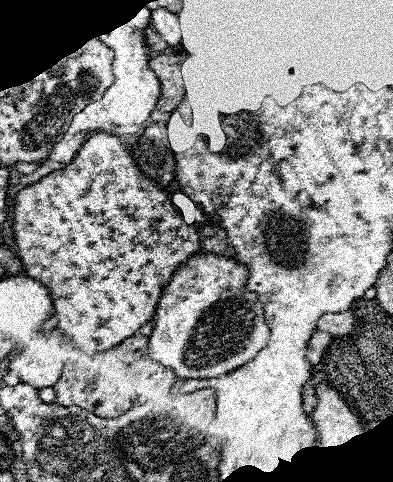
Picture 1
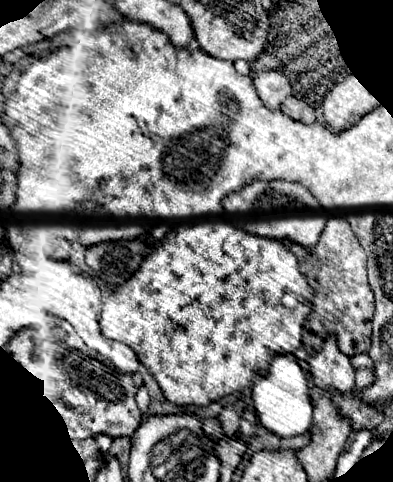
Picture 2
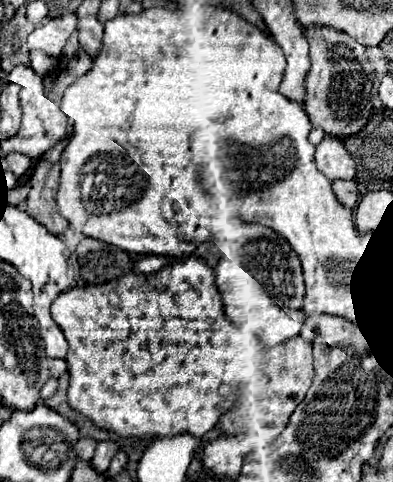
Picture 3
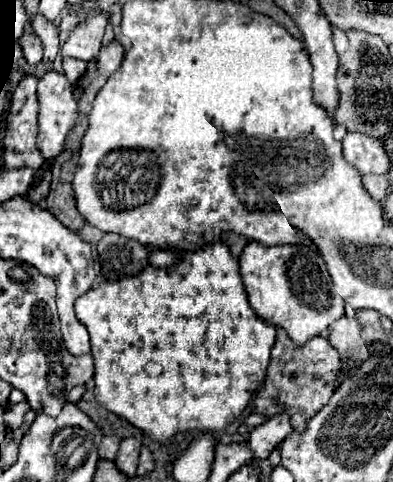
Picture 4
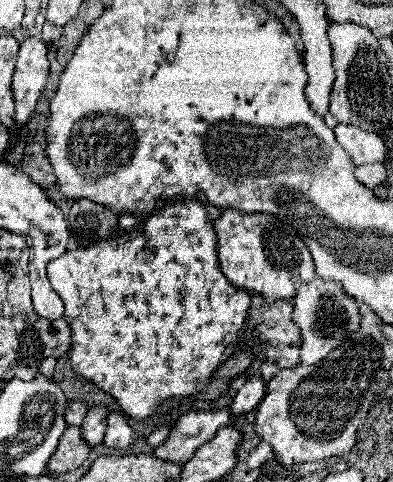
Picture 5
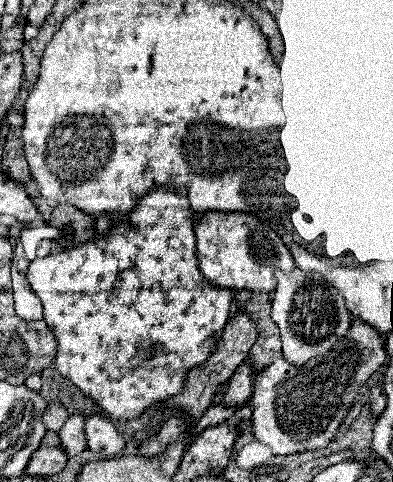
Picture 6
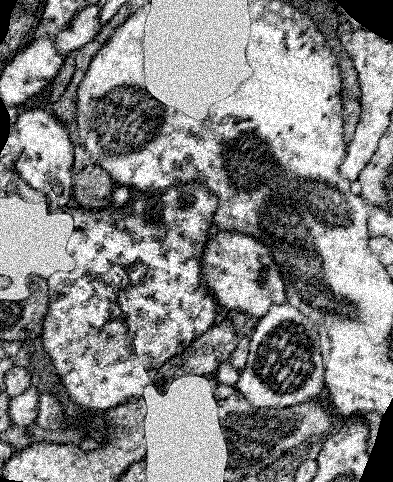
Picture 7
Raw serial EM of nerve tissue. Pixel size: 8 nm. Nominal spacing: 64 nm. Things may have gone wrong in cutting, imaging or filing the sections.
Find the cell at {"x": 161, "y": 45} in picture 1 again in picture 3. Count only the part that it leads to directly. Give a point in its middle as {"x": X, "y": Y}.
{"x": 16, "y": 197}

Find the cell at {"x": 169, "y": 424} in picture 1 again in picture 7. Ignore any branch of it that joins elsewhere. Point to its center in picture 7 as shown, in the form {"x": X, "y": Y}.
{"x": 239, "y": 439}

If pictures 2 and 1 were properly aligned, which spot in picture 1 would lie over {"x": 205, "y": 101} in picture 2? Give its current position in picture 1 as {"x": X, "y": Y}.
{"x": 336, "y": 258}

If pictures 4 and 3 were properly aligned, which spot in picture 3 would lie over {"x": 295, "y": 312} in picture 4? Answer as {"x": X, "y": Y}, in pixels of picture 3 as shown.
{"x": 267, "y": 309}

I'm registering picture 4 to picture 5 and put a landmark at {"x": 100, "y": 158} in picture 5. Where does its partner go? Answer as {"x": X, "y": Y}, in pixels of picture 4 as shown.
{"x": 124, "y": 194}

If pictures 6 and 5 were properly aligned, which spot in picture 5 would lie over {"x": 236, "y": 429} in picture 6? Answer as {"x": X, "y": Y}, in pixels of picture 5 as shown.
{"x": 251, "y": 429}

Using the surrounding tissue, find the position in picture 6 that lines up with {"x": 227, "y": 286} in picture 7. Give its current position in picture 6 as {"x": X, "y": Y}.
{"x": 231, "y": 266}

